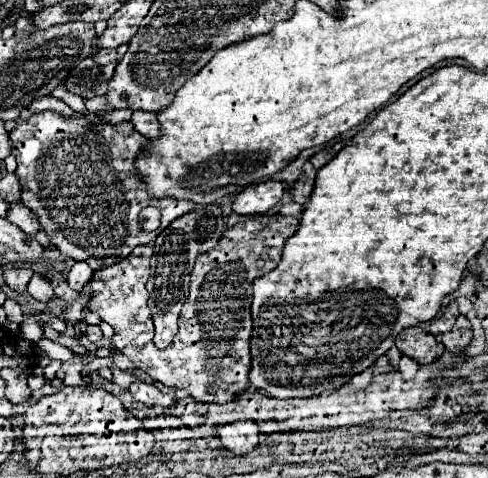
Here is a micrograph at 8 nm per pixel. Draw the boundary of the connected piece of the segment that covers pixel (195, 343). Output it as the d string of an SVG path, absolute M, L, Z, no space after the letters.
M279 214L255 216L247 222L227 228L221 240L217 242L217 246L205 252L203 264L199 262L197 266L195 262L193 272L191 272L191 282L189 282L189 298L185 300L183 310L179 314L179 332L175 336L175 342L165 350L157 350L157 346L153 344L153 324L151 324L151 314L149 314L149 294L146 290L151 274L150 261L153 256L153 248L150 245L137 246L133 254L129 254L129 258L123 258L121 262L95 272L93 280L89 282L93 290L89 308L103 322L115 328L115 336L111 338L115 350L129 356L131 362L139 370L147 372L153 380L165 386L187 390L197 402L215 402L215 404L229 402L229 398L235 398L249 384L247 374L249 374L249 364L251 364L249 340L251 340L251 298L253 298L251 284L255 278L261 278L267 272L277 268L281 254L283 254L285 240L297 228L299 228L299 220L295 216L279 216Z

